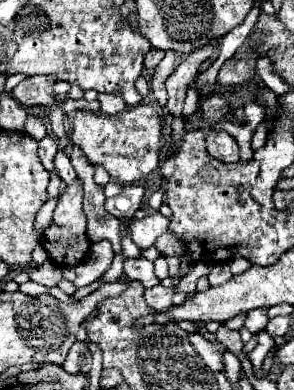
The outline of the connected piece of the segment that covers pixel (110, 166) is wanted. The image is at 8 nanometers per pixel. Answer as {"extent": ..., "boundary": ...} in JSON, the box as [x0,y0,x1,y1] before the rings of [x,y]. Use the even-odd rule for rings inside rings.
{"extent":[71,105,163,183],"boundary":[[[151,105],[127,107],[115,117],[95,111],[77,111],[73,117],[71,141],[77,145],[91,165],[101,165],[117,183],[137,183],[157,169],[163,141],[163,115]]]}

